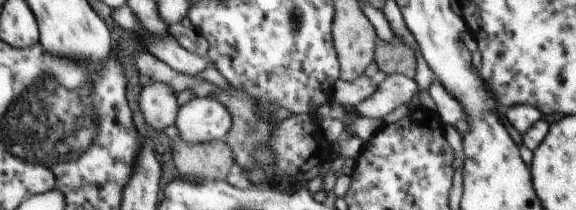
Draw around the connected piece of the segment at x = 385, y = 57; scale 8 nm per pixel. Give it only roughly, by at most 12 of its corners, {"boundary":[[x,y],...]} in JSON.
{"boundary":[[394,37],[375,48],[383,75],[417,73],[409,45]]}

